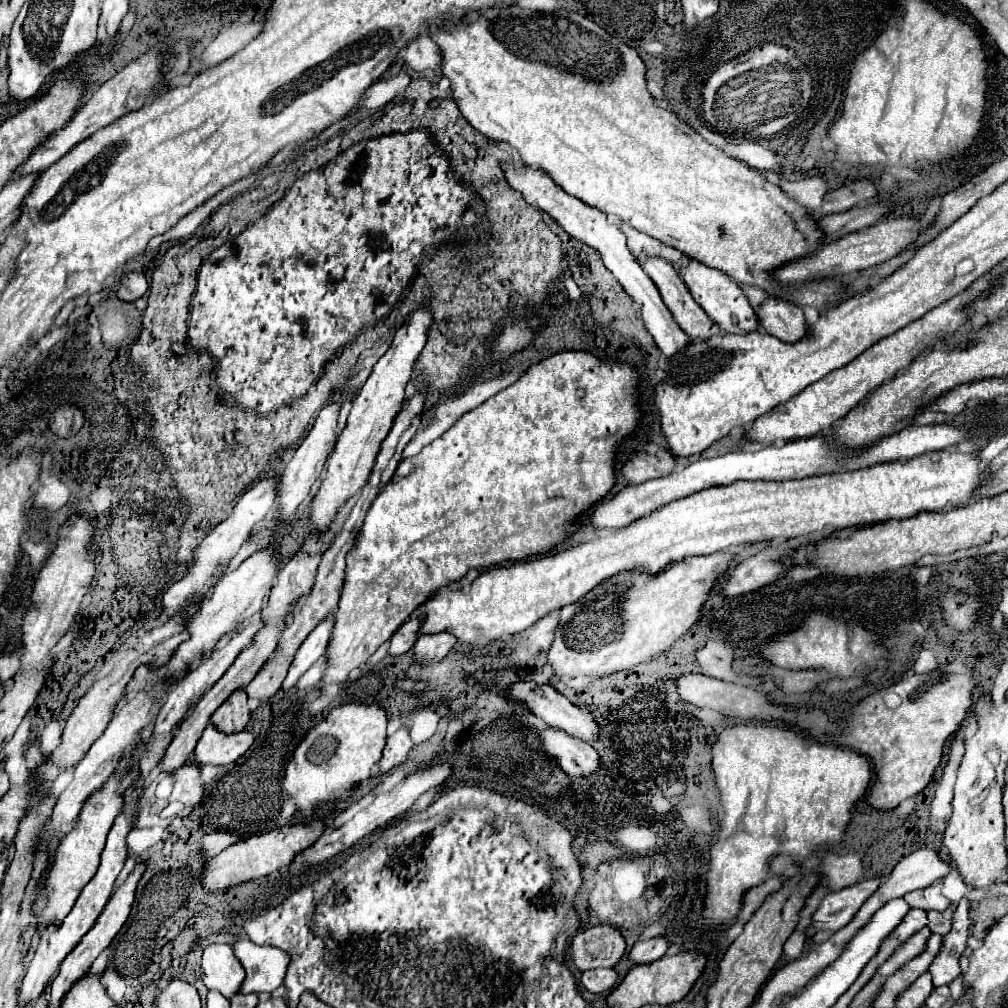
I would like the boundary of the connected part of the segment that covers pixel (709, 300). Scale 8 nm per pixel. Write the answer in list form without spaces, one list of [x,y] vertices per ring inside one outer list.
[[[689,258],[687,264],[677,264],[677,268],[679,268],[681,280],[687,284],[689,292],[693,294],[693,298],[697,300],[697,304],[725,332],[729,332],[729,334],[747,334],[749,330],[757,330],[757,316],[755,316],[753,308],[749,306],[749,302],[747,302],[745,294],[741,292],[739,284],[735,280],[731,280],[725,272],[709,268],[709,266],[701,264],[701,262],[695,262],[691,258]]]

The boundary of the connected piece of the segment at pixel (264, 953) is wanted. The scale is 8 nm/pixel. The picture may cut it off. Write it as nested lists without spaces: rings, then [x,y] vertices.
[[[239,938],[233,944],[233,950],[247,972],[247,978],[241,986],[241,994],[271,994],[283,984],[287,964],[291,962],[291,956],[287,952],[275,946],[259,946],[249,938]]]

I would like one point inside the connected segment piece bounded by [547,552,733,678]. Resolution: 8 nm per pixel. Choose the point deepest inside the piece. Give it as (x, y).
(624, 622)

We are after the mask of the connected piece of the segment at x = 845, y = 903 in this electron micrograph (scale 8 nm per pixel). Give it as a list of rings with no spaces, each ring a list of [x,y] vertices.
[[[871,878],[827,894],[821,900],[817,912],[813,914],[813,926],[807,928],[807,934],[813,936],[819,930],[843,928],[847,922],[851,922],[851,918],[863,906],[863,902],[881,886],[881,882],[881,878]]]

